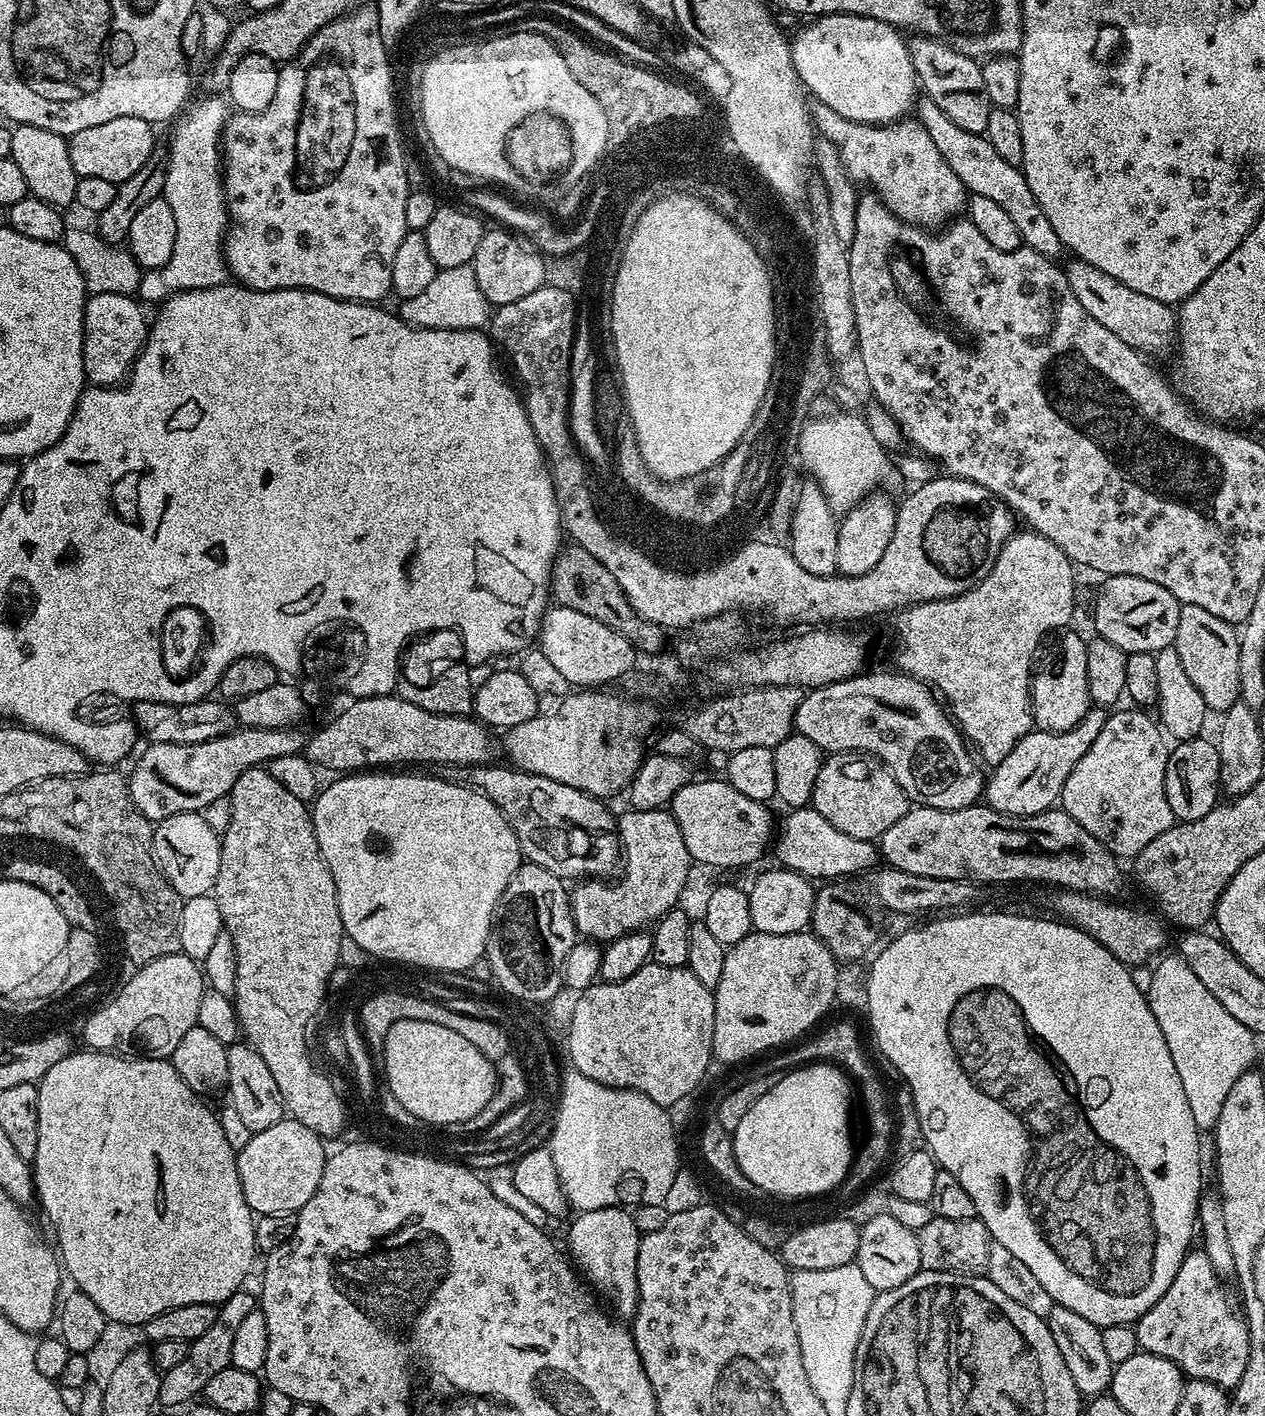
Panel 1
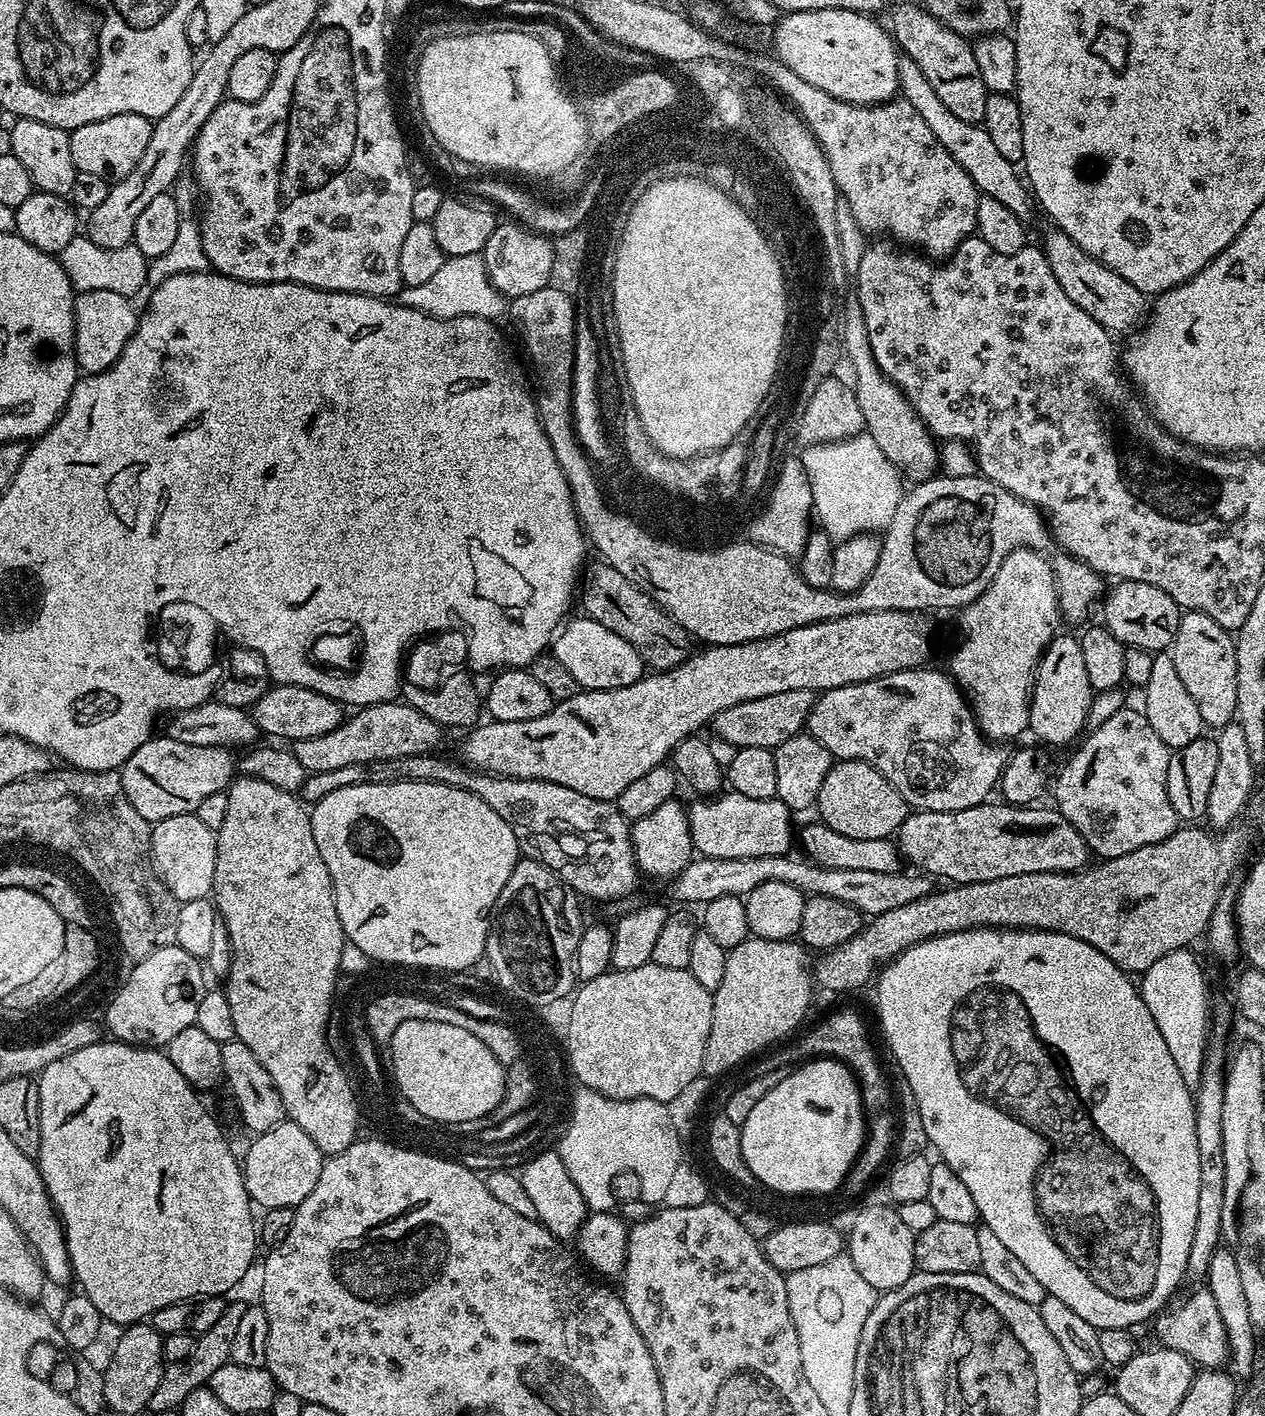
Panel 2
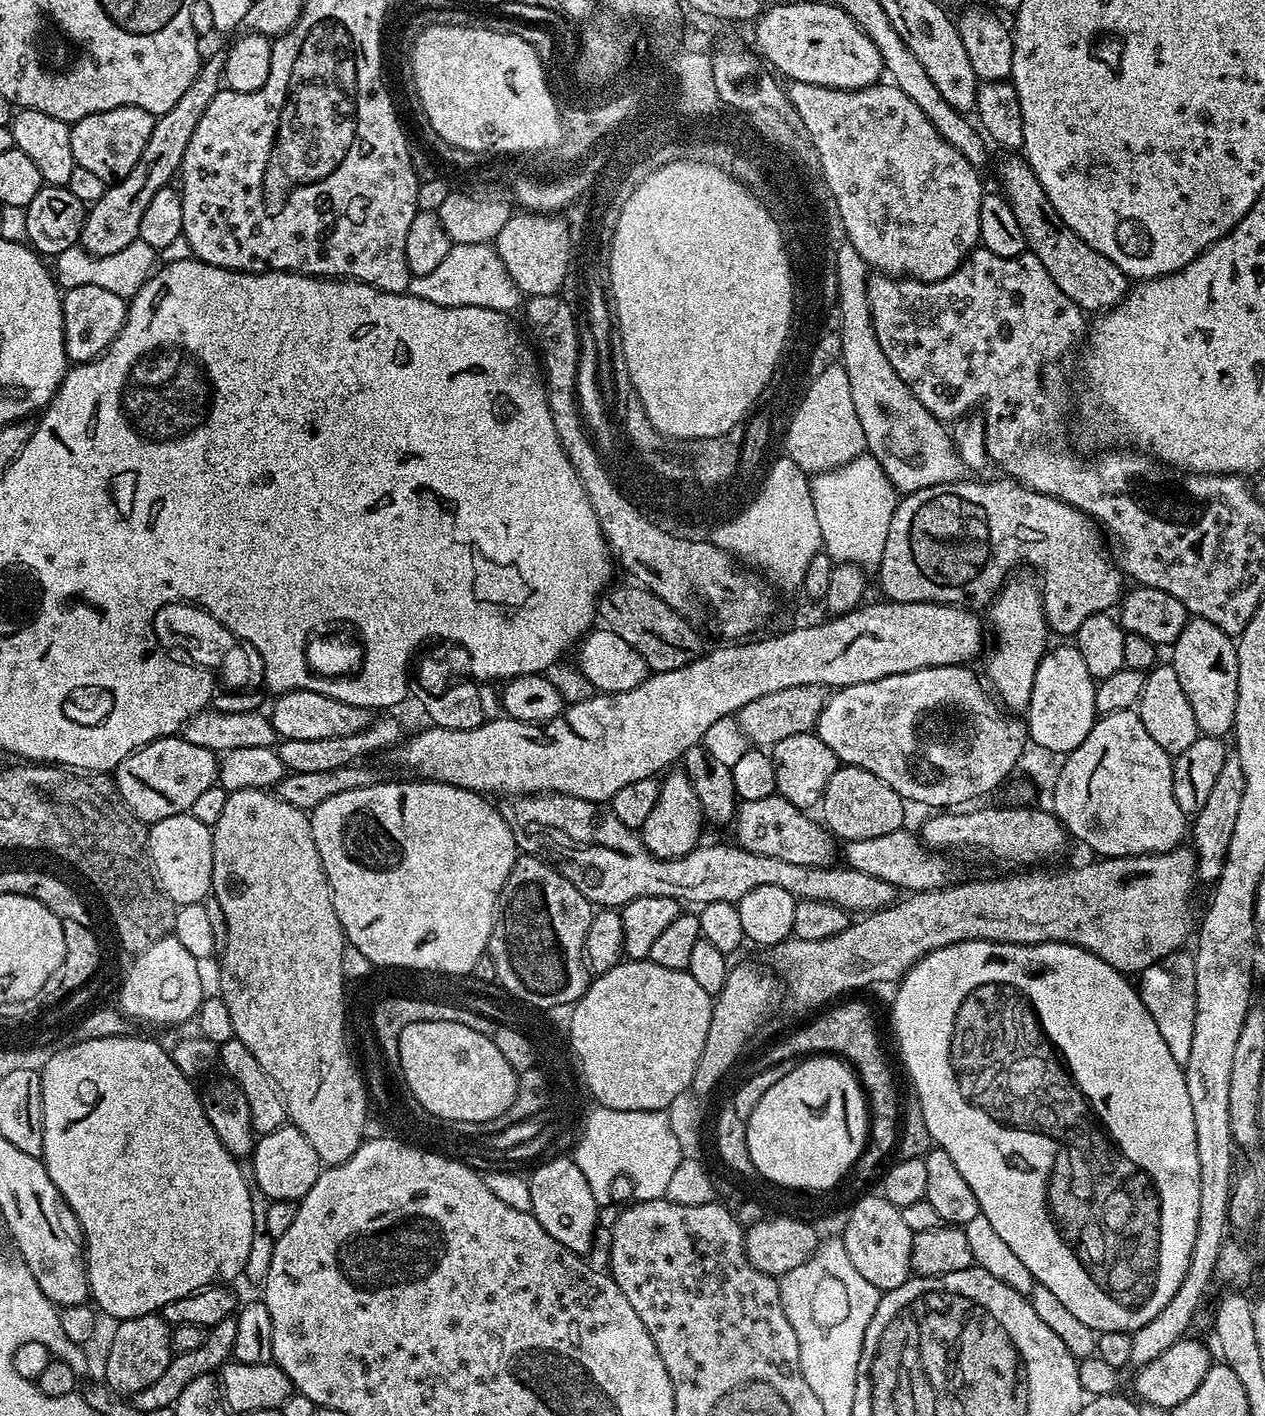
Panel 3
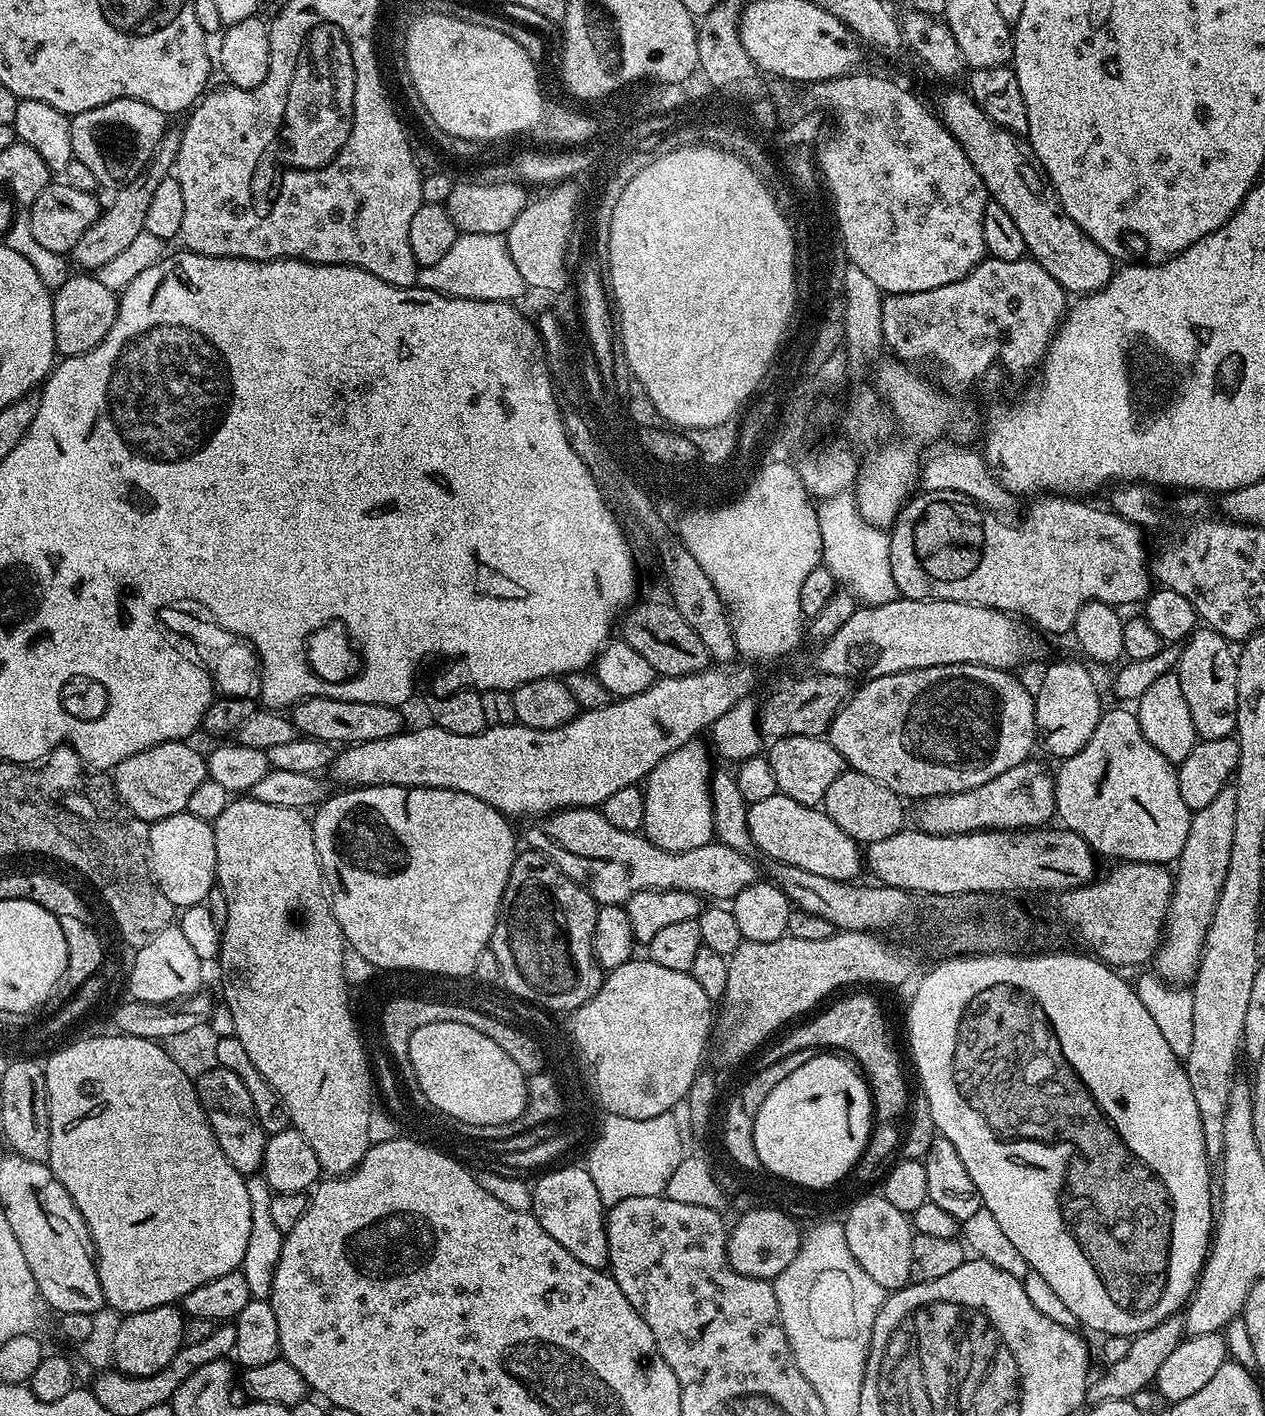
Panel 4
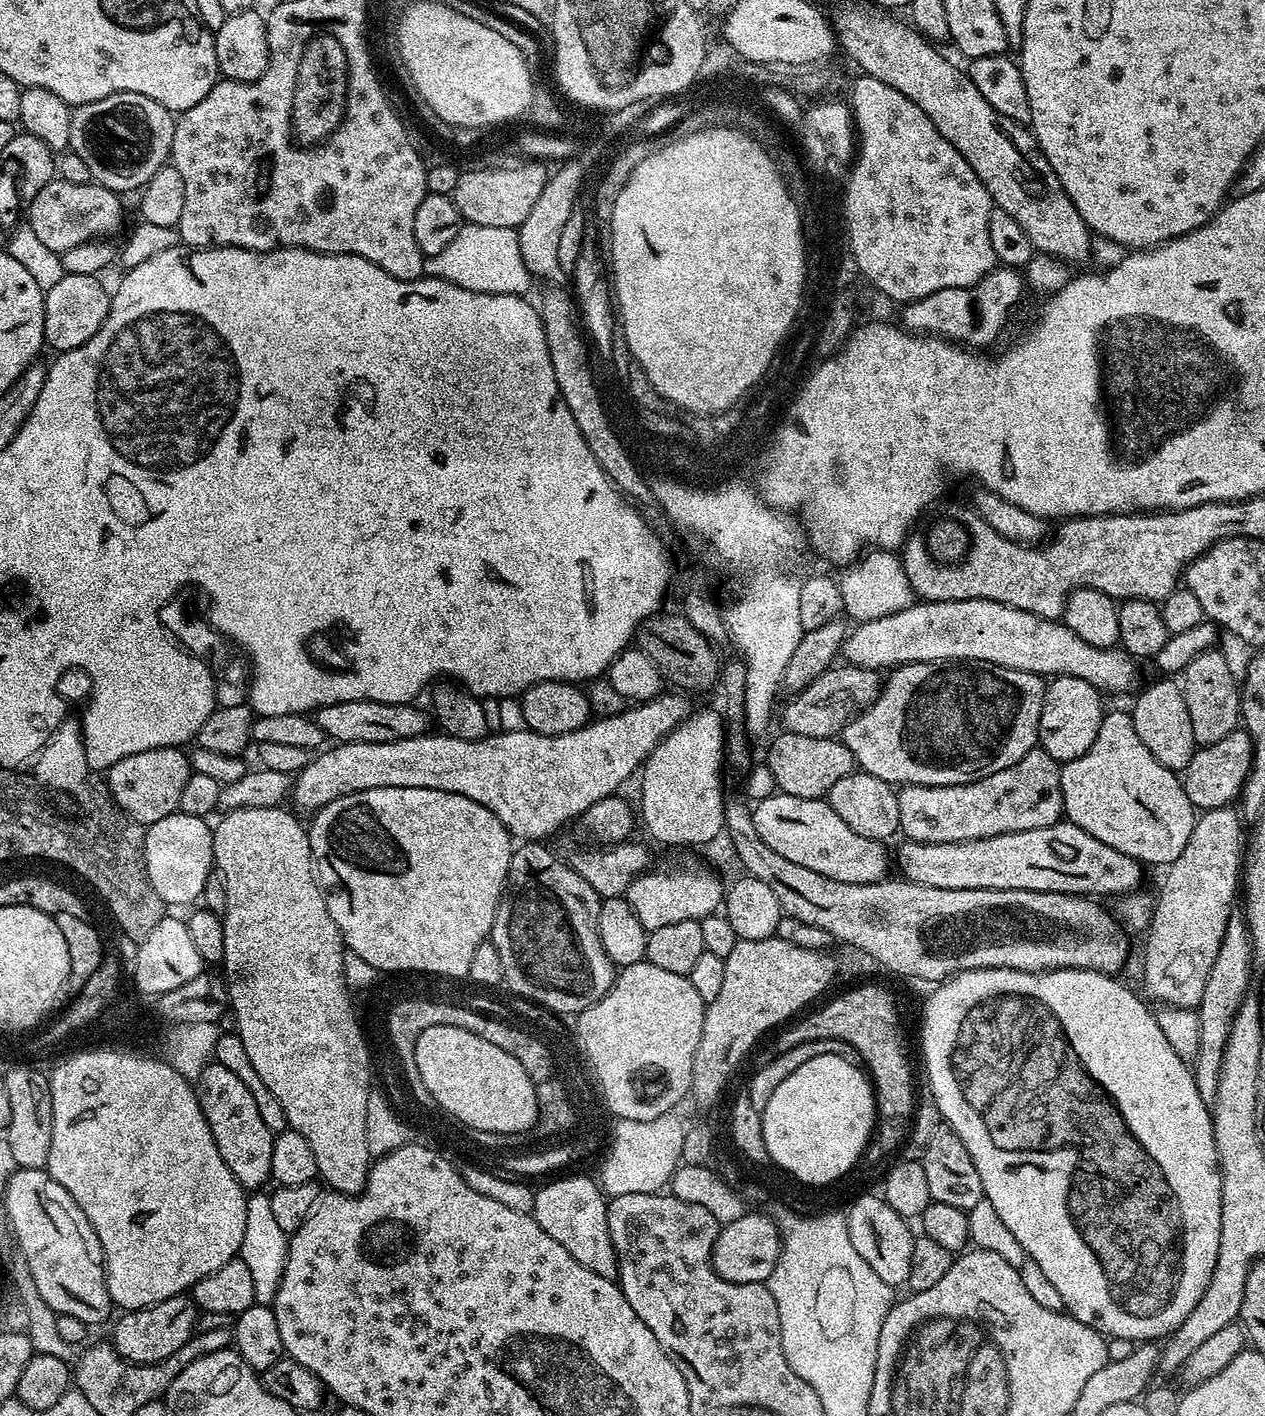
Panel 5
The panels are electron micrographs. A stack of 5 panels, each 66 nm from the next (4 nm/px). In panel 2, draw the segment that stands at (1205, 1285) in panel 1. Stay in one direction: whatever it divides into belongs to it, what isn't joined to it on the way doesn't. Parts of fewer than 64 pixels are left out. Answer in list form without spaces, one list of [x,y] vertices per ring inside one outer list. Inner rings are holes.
[[[1200,1286],[1197,1292],[1192,1292],[1177,1308],[1169,1307],[1161,1311],[1155,1317],[1156,1336],[1161,1345],[1170,1350],[1178,1350],[1178,1354],[1186,1354],[1193,1365],[1199,1366],[1204,1370],[1220,1370],[1229,1363],[1228,1357],[1228,1339],[1226,1338],[1226,1326],[1222,1326],[1222,1314],[1218,1314],[1218,1305],[1214,1302],[1214,1294],[1210,1294],[1207,1287]]]

